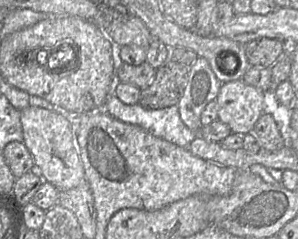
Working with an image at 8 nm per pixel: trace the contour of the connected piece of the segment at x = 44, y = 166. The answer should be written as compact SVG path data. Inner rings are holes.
M29 106L21 111L22 142L30 152L35 168L45 182L58 190L69 190L86 182L75 138L75 116L67 118L57 112Z

